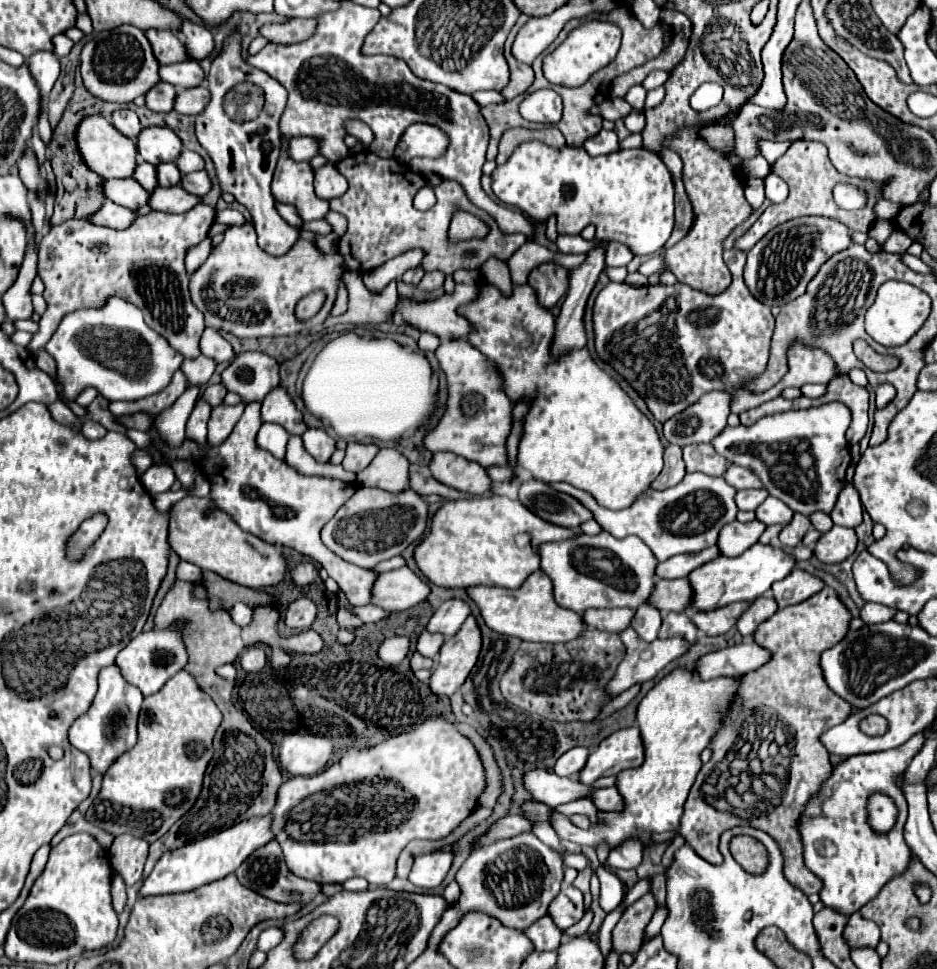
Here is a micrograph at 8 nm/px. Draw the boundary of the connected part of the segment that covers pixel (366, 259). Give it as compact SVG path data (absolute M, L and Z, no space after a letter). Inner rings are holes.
M363 150L343 160L343 176L349 182L349 190L343 196L331 200L331 210L343 212L343 216L349 220L349 230L339 240L339 252L345 256L345 266L349 270L373 270L387 260L407 252L409 248L419 246L427 252L425 260L421 262L427 272L443 270L445 274L453 274L459 268L481 268L483 260L487 260L489 256L509 260L509 256L527 242L525 234L503 234L495 218L491 218L491 214L487 214L485 210L479 210L467 198L467 194L463 194L463 186L459 186L459 182L443 180L441 186L437 186L437 204L427 212L415 210L413 196L427 184L427 180L395 158L379 158L377 154ZM459 206L475 216L481 216L481 220L491 226L491 234L485 240L459 244L447 242L447 228L455 208Z

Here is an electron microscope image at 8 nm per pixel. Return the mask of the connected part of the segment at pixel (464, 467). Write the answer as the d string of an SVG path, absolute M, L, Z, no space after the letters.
M437 452L433 454L429 468L439 482L459 492L467 492L473 496L483 496L491 492L493 482L487 470L475 462L467 462L467 458L459 458L457 454Z

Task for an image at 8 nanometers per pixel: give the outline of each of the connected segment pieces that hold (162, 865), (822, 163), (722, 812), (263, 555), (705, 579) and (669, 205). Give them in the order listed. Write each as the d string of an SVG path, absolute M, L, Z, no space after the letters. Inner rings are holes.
M265 814L263 818L249 818L247 822L239 822L227 830L221 830L203 840L197 840L193 844L163 854L157 866L153 868L151 876L141 886L141 896L189 892L203 884L221 880L227 874L233 874L245 862L247 856L251 856L257 848L265 846L267 842L275 840L275 834L271 834L271 822L273 814Z
M797 140L793 142L790 148L773 164L771 168L777 176L781 176L787 184L789 184L789 196L785 202L781 204L771 204L767 206L767 210L761 214L761 218L753 224L753 228L737 240L737 248L739 250L751 250L769 230L773 230L775 226L787 222L787 220L793 220L793 218L799 218L799 216L829 216L829 218L835 218L835 220L841 220L843 224L847 224L851 230L859 230L859 232L867 232L873 222L875 222L875 212L873 212L873 206L877 204L877 183L873 183L870 180L861 180L858 178L850 178L839 174L835 170L835 166L831 166L831 160L827 158L827 148L823 143ZM837 182L849 182L853 183L859 188L867 188L867 194L869 194L869 204L863 212L847 212L847 210L841 210L835 200L833 200L833 186Z
M823 588L821 592L817 592L815 596L805 600L803 604L795 604L795 606L777 610L767 622L763 622L757 628L755 642L759 646L765 646L767 650L771 650L773 660L767 666L761 666L759 670L743 676L737 704L731 712L731 716L727 720L723 720L723 728L717 732L717 736L713 740L713 746L711 746L713 758L707 764L703 764L703 768L689 792L689 798L685 804L685 814L681 818L679 832L685 836L687 844L693 846L693 850L709 864L721 864L719 836L733 826L749 824L749 826L765 830L781 844L785 862L787 862L787 880L791 884L799 886L807 896L819 894L819 890L823 888L821 880L815 874L811 874L811 870L807 870L807 866L803 862L803 842L799 838L797 826L799 826L799 818L803 816L807 802L815 794L819 794L819 786L823 784L823 778L827 778L827 774L831 774L831 762L829 762L829 756L823 756L819 736L823 732L827 732L829 728L837 726L839 722L845 722L853 712L853 706L847 700L839 698L837 694L833 694L829 690L829 686L823 678L821 666L819 666L821 652L835 646L835 642L839 642L847 636L849 622L851 622L851 612L839 600L837 592L833 588ZM761 730L771 732L771 734L775 730L779 730L781 738L759 740L759 746L763 746L763 742L765 742L767 748L755 750L757 740L751 740L751 734L757 736L757 732L761 732Z
M187 496L171 508L169 542L181 556L181 560L199 566L201 570L217 572L219 576L247 588L267 588L279 584L287 572L287 560L281 552L281 546L263 542L257 536L247 534L229 514L221 512L223 510L213 508L209 496Z
M755 544L739 558L715 558L705 566L697 568L689 574L693 588L691 608L695 610L715 610L739 600L755 600L763 596L773 582L783 580L795 566L795 558L785 552L781 546L771 544Z
M527 142L513 152L507 164L495 168L493 192L501 202L525 210L537 222L543 222L555 214L559 234L581 234L585 226L593 224L601 240L623 242L633 250L635 256L655 254L661 250L673 230L673 178L661 158L645 148L619 150L593 158L583 148L575 146L557 150L541 142Z

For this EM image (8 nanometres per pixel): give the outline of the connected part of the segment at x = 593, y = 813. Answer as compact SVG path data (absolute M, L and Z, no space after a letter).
M589 796L558 806L555 811L567 817L574 814L585 815L589 817L591 824L597 822L597 808L595 808L595 805Z

